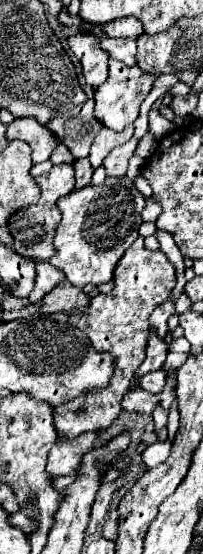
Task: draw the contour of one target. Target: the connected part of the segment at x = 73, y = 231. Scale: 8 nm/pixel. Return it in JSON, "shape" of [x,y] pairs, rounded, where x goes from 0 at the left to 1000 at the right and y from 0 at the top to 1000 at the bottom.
{"shape":[[[522,319],[493,334],[433,334],[335,348],[286,363],[286,377],[305,399],[276,410],[276,460],[246,475],[315,489],[365,518],[552,507],[562,478],[581,478],[601,457],[660,439],[700,403],[690,381],[709,377],[709,352],[660,338],[660,327],[631,319]]]}

